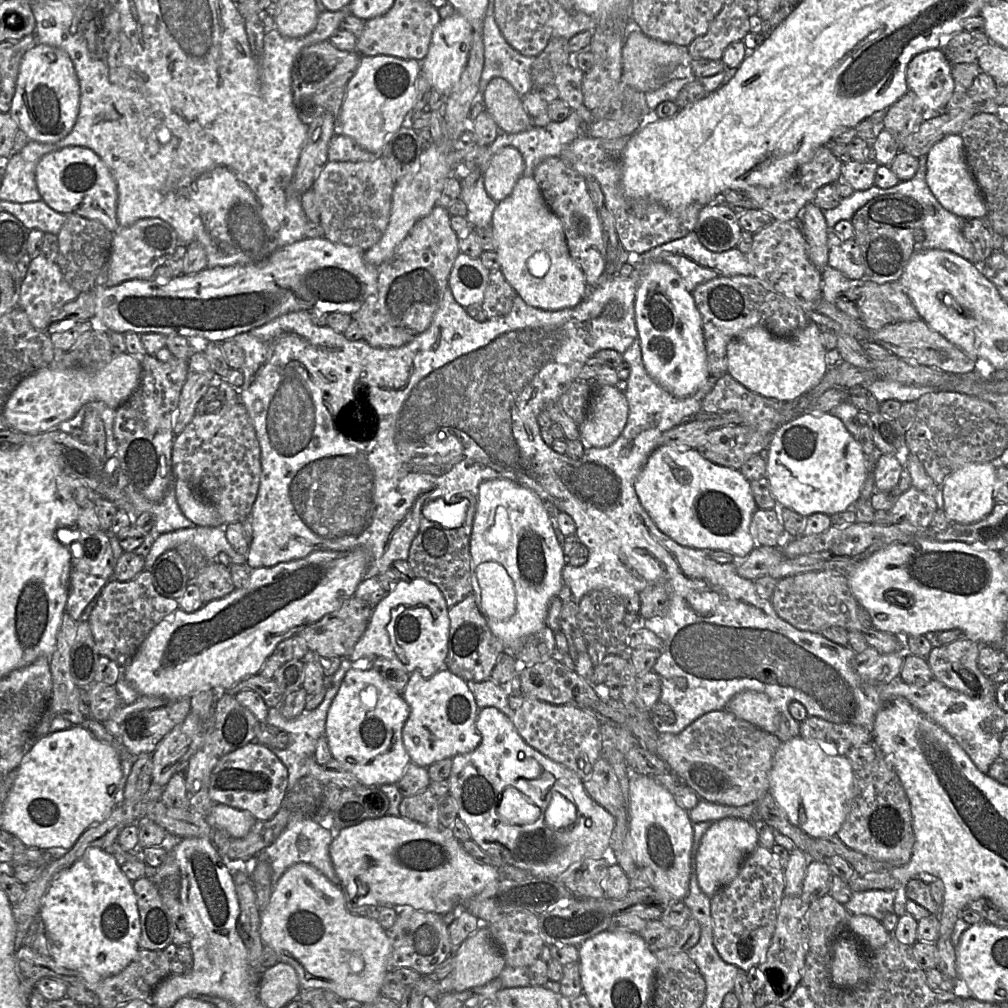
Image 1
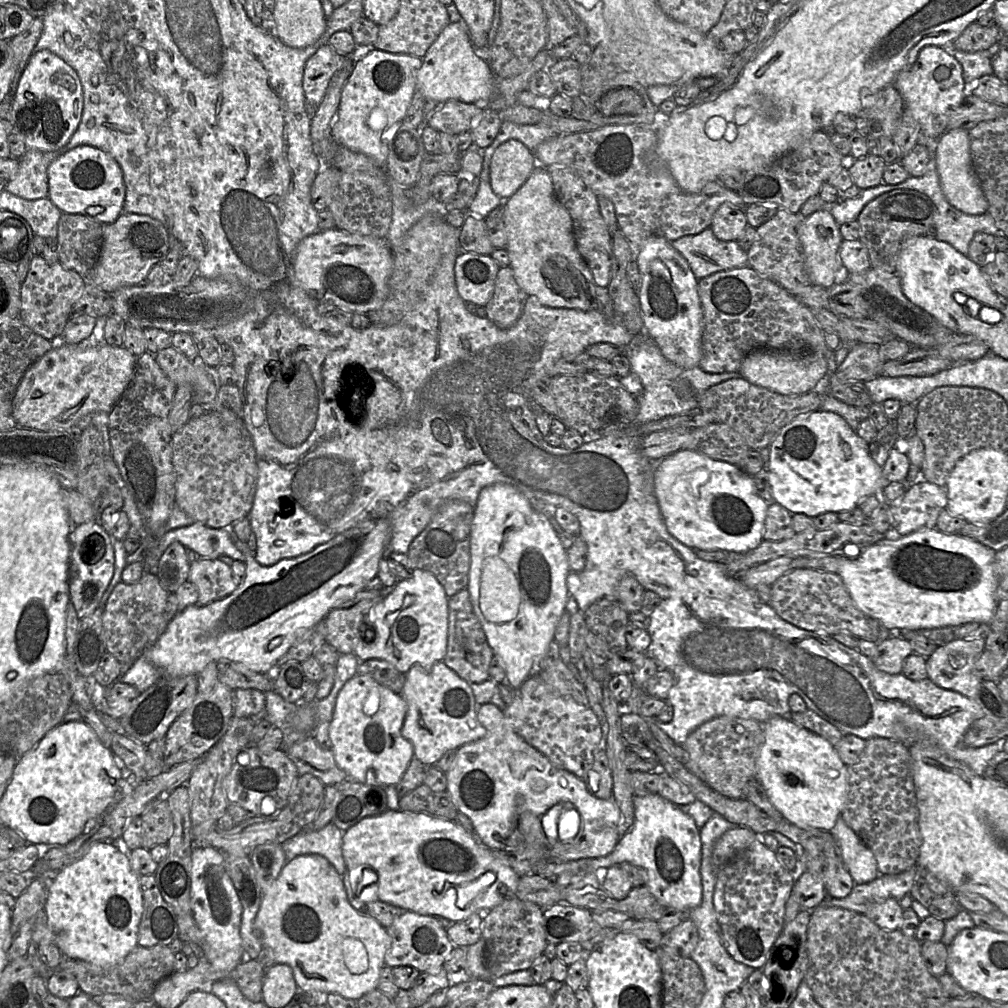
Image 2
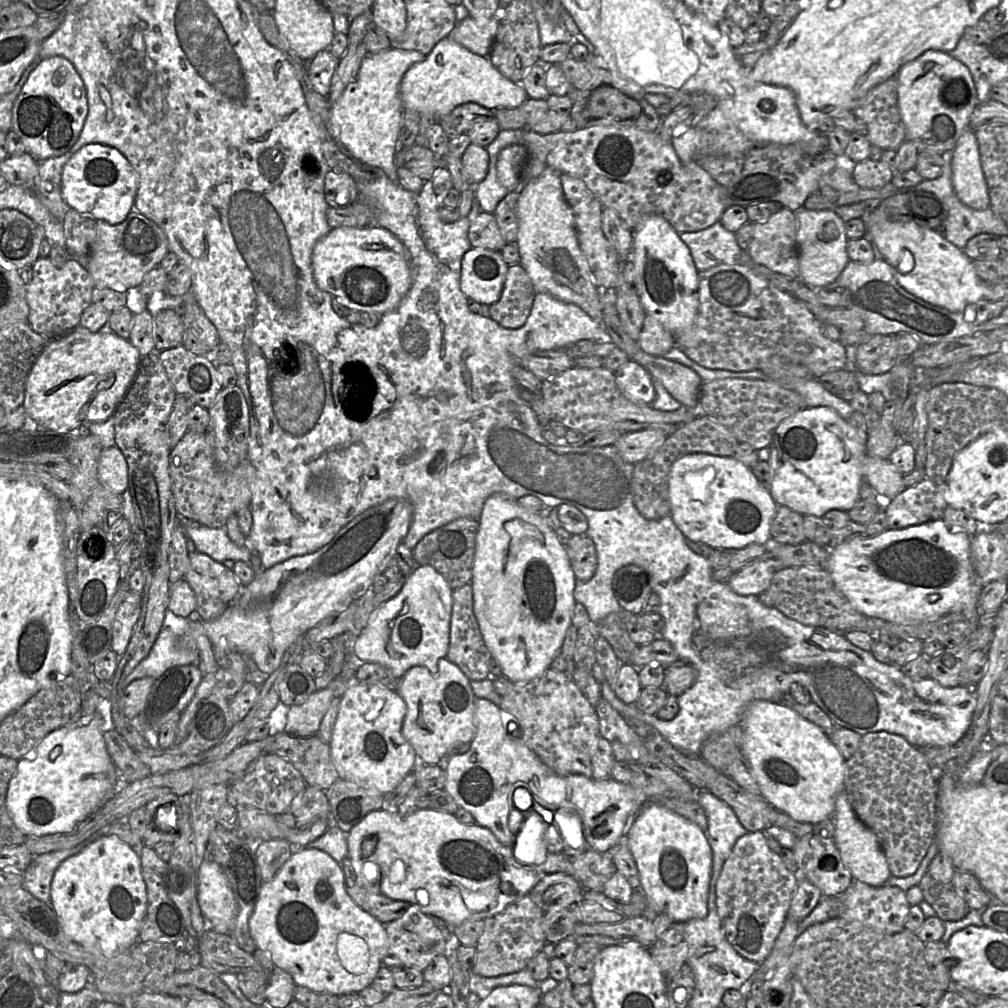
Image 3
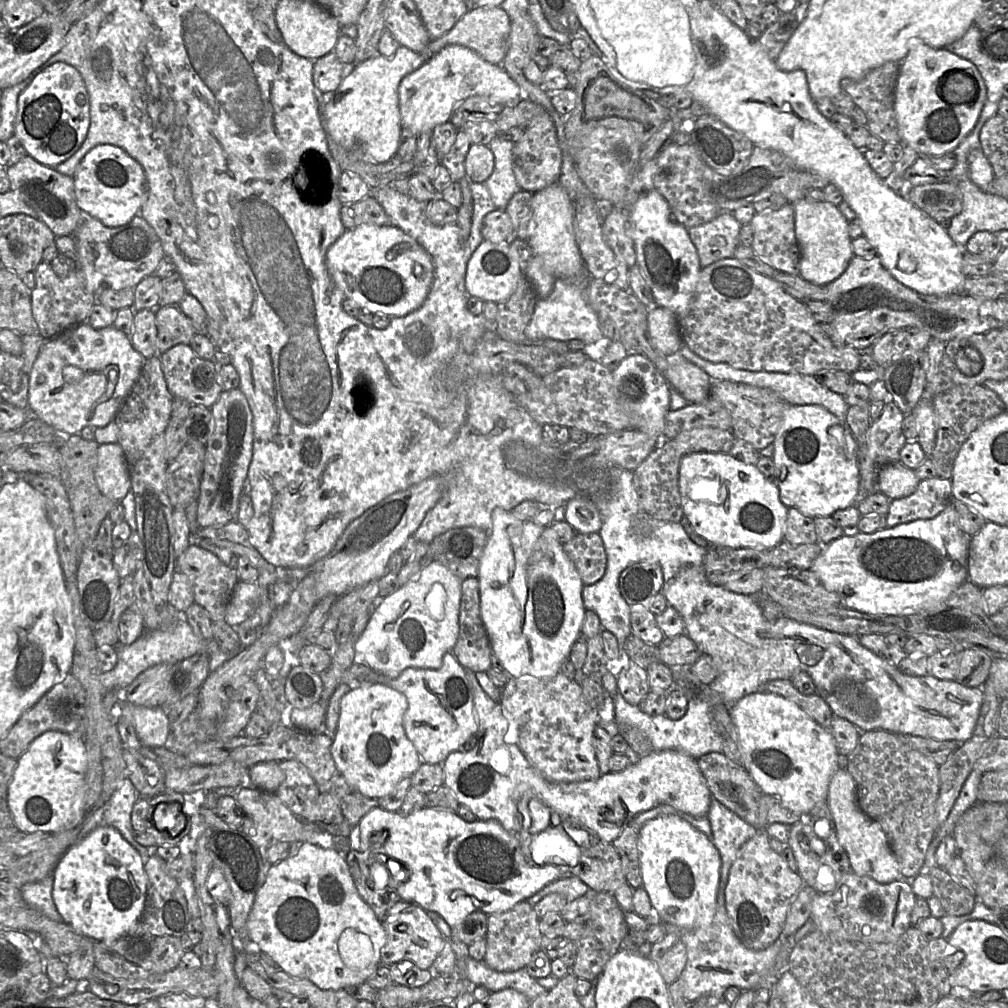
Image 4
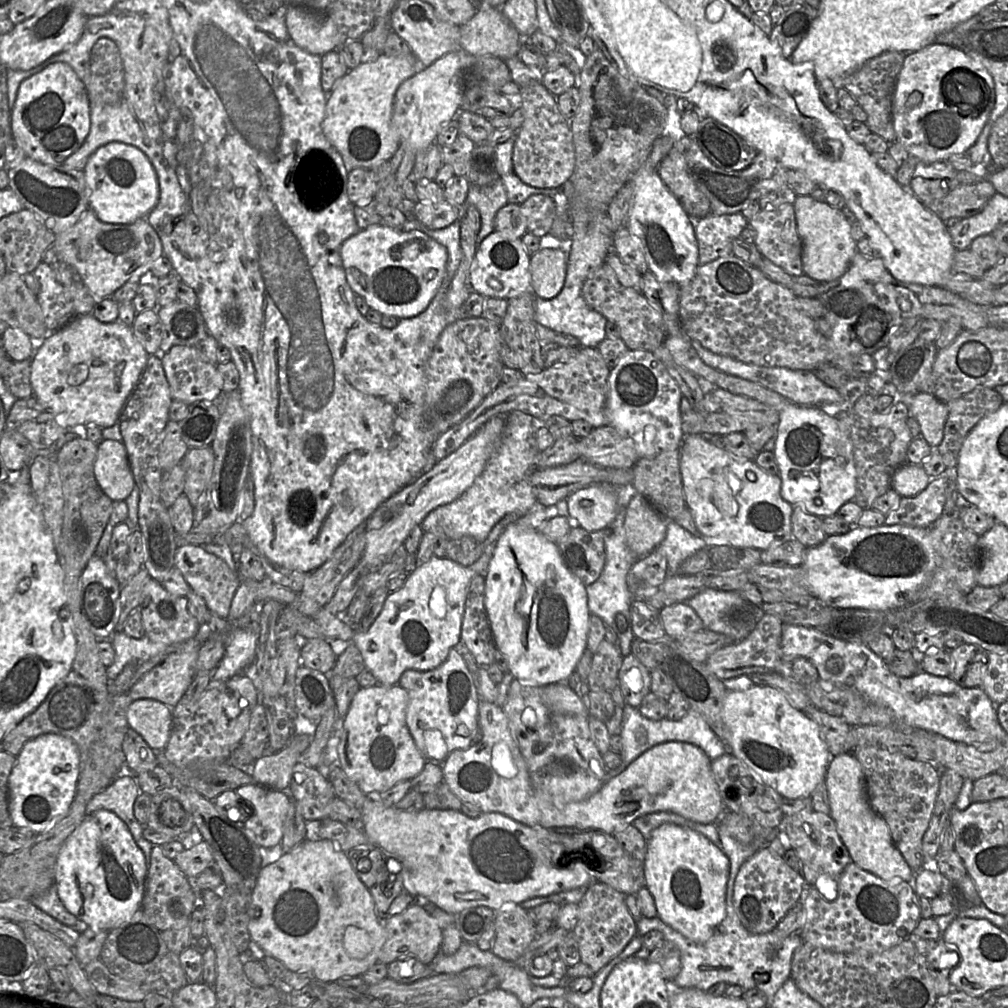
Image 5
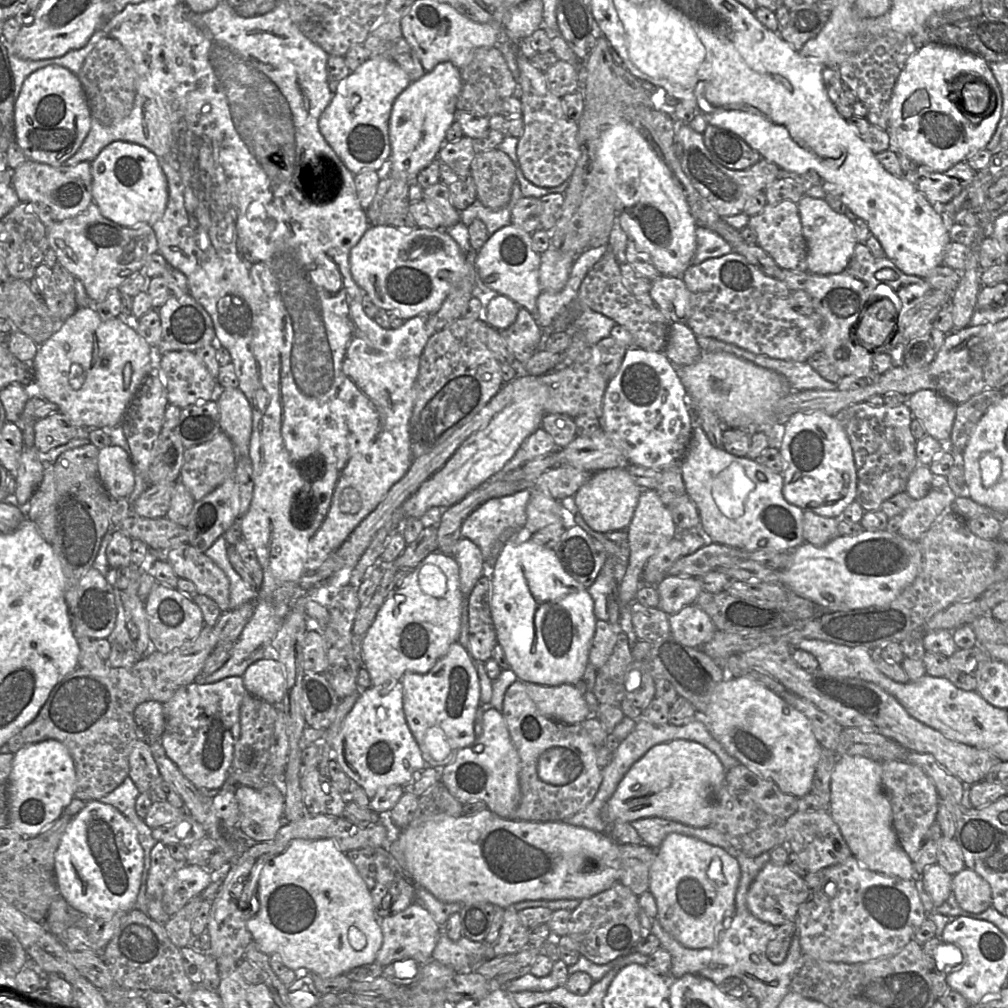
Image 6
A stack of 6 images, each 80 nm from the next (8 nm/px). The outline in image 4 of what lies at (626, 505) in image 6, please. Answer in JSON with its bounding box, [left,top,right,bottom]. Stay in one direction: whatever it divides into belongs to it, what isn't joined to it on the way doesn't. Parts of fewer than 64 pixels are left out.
[565,497,602,533]

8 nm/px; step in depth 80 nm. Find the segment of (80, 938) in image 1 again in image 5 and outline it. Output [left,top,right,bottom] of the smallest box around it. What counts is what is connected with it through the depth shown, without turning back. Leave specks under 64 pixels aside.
[54,809,146,932]

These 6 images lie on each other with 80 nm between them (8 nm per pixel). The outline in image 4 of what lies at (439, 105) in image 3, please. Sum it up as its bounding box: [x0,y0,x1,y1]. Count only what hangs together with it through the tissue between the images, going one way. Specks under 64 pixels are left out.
[398,46,522,136]

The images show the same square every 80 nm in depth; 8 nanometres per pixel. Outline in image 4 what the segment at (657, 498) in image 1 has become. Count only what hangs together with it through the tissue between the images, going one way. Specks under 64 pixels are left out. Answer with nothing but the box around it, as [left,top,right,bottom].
[678,453,788,550]

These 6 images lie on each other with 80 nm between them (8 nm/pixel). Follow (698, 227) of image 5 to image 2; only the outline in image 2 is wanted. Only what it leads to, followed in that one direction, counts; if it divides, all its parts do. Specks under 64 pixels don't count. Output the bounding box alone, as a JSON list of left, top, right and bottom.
[671,228,748,280]

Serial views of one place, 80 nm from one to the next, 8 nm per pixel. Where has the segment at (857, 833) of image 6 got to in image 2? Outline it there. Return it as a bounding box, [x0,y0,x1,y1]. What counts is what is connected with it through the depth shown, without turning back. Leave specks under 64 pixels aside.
[832,817,878,884]

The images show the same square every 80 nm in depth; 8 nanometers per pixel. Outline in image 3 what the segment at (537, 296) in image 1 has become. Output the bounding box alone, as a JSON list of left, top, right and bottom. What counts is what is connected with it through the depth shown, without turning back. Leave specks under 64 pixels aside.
[516,167,603,324]

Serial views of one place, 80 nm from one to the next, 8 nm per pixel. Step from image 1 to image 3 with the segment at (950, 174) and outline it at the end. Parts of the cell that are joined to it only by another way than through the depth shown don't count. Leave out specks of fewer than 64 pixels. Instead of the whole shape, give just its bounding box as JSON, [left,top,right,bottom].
[952,129,989,210]

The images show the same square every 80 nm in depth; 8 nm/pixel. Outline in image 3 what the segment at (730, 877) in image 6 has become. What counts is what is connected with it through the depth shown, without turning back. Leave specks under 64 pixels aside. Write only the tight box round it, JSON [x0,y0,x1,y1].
[628,806,712,923]

